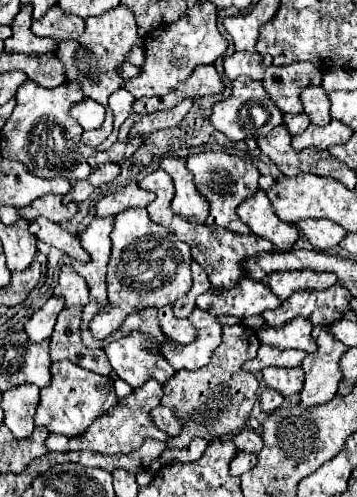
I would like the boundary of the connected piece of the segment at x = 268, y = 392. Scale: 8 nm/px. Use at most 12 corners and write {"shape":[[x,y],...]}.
{"shape":[[275,389],[261,393],[261,409],[273,413],[283,405],[283,395]]}

